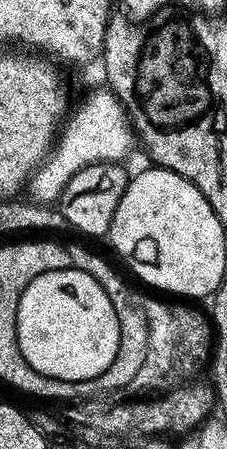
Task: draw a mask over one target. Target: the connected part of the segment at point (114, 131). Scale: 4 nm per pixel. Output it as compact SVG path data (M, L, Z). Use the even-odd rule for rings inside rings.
M102 87L87 94L82 99L81 106L75 109L68 114L67 122L60 130L45 164L33 174L27 186L28 192L33 192L30 193L32 200L38 203L56 202L67 187L71 175L91 163L124 162L124 157L133 149L133 141L135 145L135 132L130 114L126 113L124 105L113 94L112 89Z

